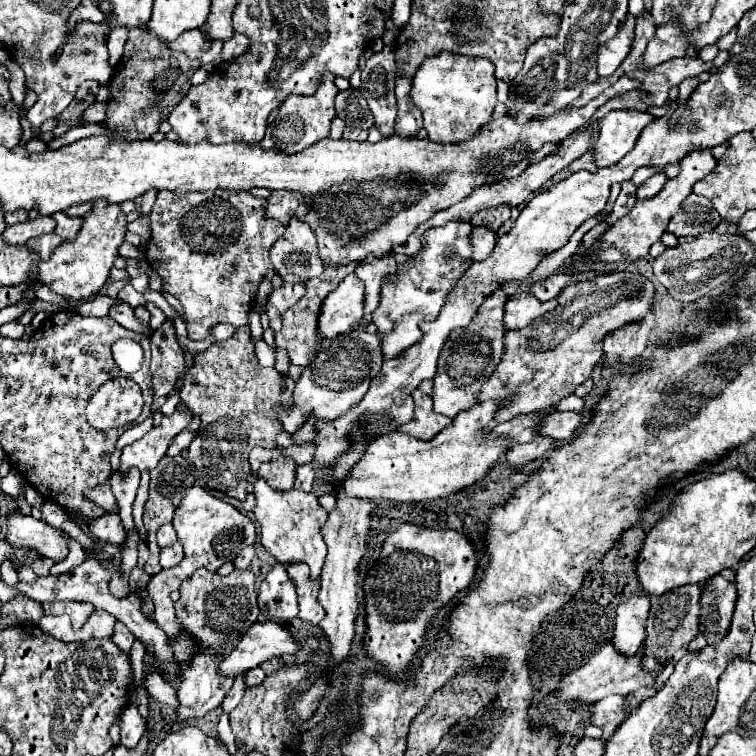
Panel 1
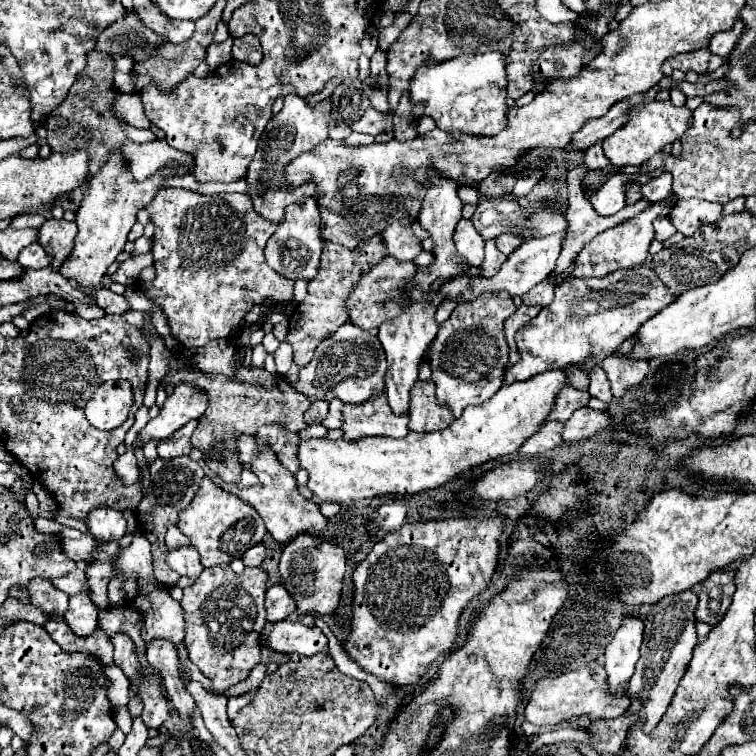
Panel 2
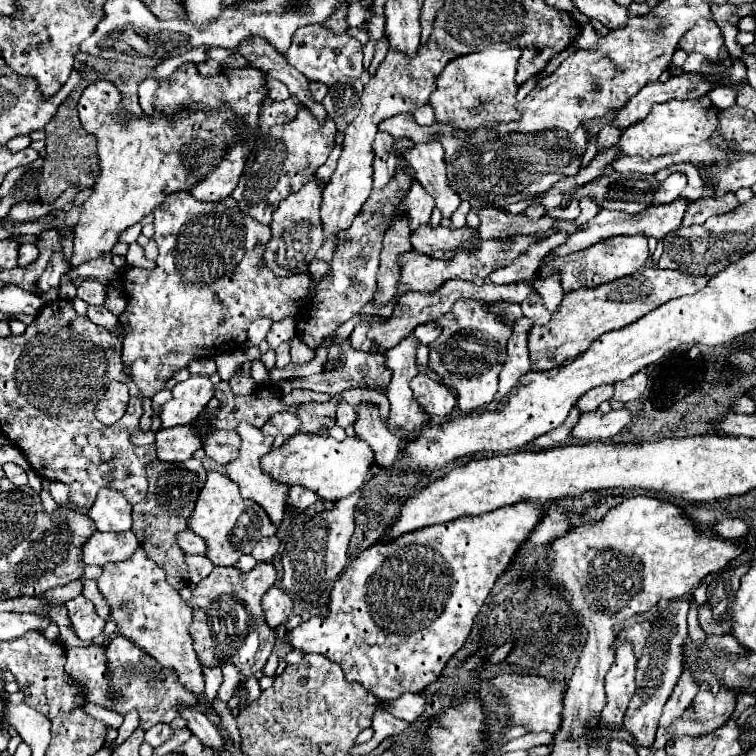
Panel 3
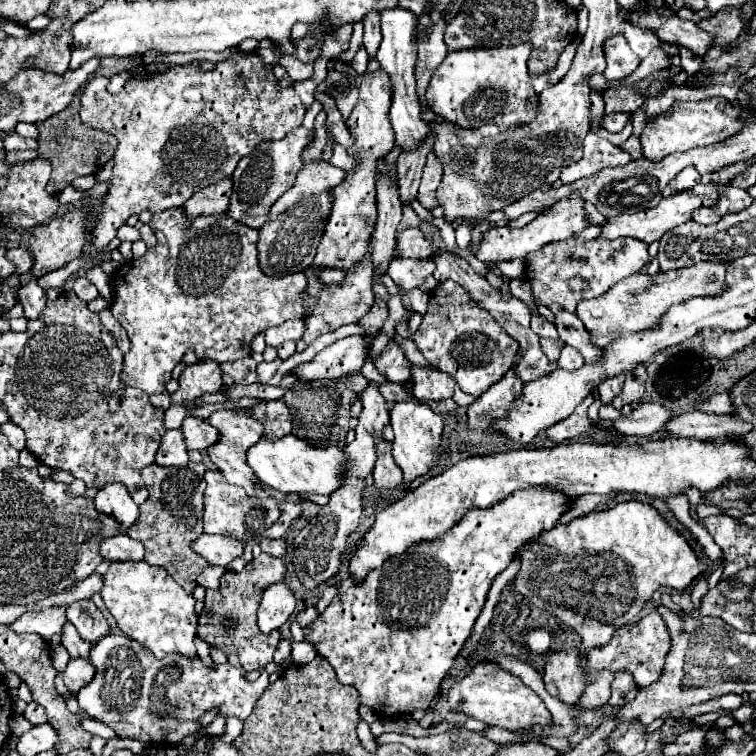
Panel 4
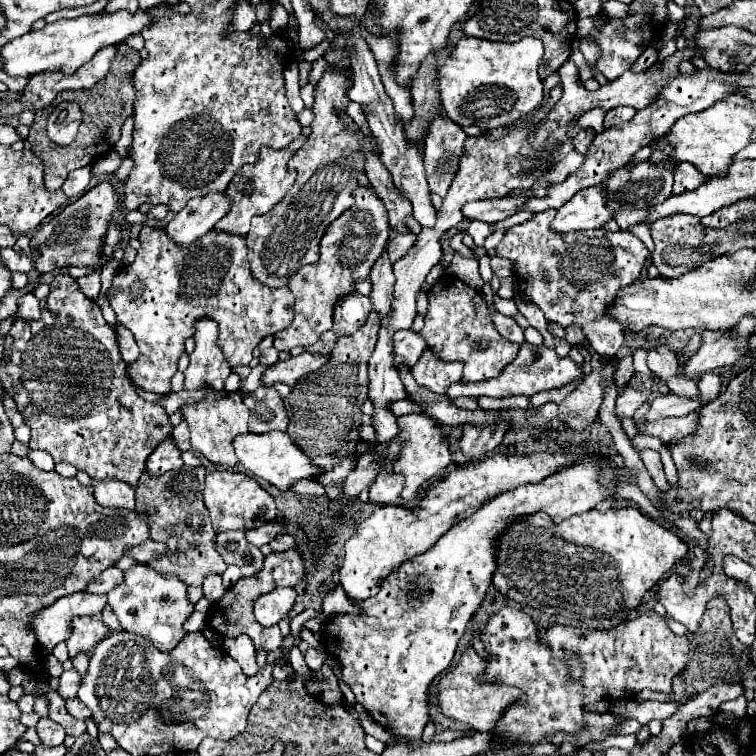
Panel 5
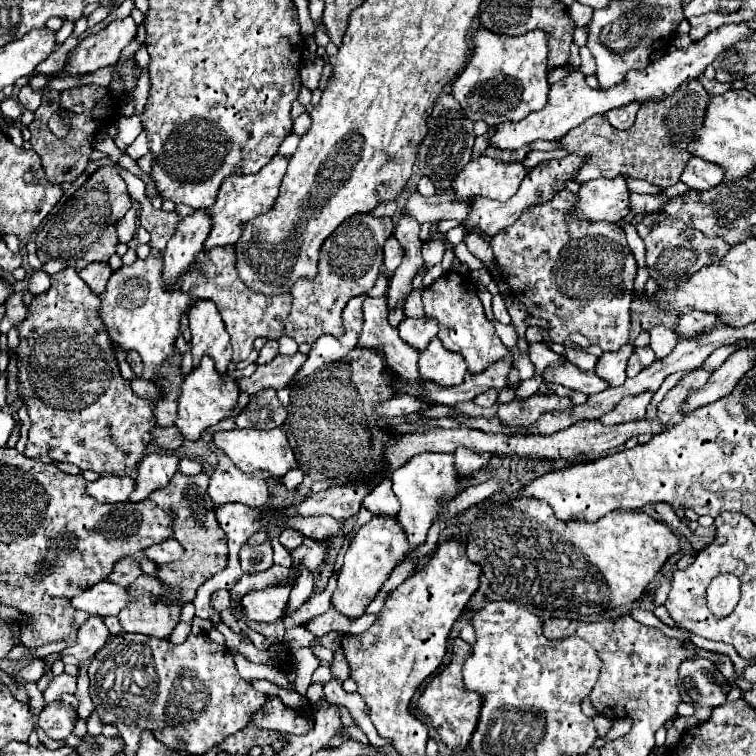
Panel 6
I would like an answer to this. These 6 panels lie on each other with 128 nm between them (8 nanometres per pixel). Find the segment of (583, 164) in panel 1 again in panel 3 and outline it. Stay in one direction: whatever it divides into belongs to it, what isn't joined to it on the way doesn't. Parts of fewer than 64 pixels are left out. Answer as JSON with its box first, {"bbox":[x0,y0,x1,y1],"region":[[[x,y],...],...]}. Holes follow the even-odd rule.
{"bbox":[596,124,620,152],"region":[[[606,124],[598,132],[598,136],[596,136],[596,148],[598,148],[598,152],[602,152],[602,150],[606,150],[610,146],[616,146],[618,144],[618,138],[620,138],[620,128],[614,128],[614,126]]]}

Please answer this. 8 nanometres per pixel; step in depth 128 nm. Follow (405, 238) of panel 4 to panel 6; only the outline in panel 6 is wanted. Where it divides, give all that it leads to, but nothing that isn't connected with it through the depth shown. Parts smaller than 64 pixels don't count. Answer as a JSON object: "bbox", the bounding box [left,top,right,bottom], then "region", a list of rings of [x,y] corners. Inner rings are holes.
{"bbox":[384,236,404,272],"region":[[[390,236],[384,246],[384,268],[394,272],[400,266],[402,256],[404,256],[404,250],[400,248],[400,242],[394,236]]]}

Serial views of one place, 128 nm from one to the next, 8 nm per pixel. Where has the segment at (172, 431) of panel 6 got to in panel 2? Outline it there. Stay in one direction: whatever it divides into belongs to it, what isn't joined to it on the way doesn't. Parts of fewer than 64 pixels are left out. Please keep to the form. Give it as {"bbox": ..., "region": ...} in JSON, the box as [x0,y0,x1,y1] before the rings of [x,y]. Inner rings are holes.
{"bbox":[238,436,256,464],"region":[[[242,436],[240,438],[240,448],[238,448],[238,454],[240,454],[240,460],[244,464],[250,464],[252,462],[252,456],[256,456],[256,442],[252,436]]]}

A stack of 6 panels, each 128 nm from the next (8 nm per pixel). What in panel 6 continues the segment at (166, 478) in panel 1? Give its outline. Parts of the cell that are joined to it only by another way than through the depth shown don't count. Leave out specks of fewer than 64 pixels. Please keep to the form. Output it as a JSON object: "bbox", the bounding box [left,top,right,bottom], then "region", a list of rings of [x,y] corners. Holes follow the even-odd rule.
{"bbox":[150,472,228,602],"region":[[[176,472],[168,486],[152,492],[150,498],[166,512],[172,512],[172,538],[176,538],[184,548],[184,556],[172,564],[160,564],[156,568],[156,576],[170,586],[180,584],[180,588],[184,588],[184,602],[192,602],[196,598],[198,586],[212,578],[216,572],[224,570],[228,562],[226,536],[224,530],[218,526],[214,506],[208,496],[208,476],[204,472],[200,472],[198,476]]]}

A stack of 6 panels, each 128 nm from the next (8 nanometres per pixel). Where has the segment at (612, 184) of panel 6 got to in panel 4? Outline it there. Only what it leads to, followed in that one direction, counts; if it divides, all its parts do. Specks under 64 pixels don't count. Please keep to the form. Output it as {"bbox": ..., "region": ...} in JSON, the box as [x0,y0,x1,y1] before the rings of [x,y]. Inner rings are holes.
{"bbox":[466,194,588,266],"region":[[[572,194],[570,200],[560,200],[558,204],[554,204],[550,210],[546,210],[544,214],[540,214],[536,220],[532,220],[530,224],[526,224],[524,228],[508,228],[508,226],[492,226],[488,232],[482,232],[482,238],[480,238],[480,246],[478,250],[474,252],[472,250],[472,244],[466,246],[466,250],[476,258],[480,260],[484,266],[490,266],[490,264],[498,264],[498,262],[510,262],[510,260],[516,260],[516,258],[526,258],[530,252],[536,252],[540,250],[544,244],[550,244],[550,242],[558,242],[558,240],[566,240],[570,238],[572,234],[576,232],[582,232],[588,224],[584,220],[584,200],[576,194]]]}

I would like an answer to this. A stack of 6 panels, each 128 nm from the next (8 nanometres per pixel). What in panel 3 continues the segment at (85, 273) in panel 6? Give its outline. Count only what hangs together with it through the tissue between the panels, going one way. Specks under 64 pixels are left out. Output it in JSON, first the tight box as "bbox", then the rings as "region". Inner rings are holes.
{"bbox":[78,280,106,306],"region":[[[84,280],[78,286],[78,298],[82,298],[86,304],[96,304],[102,306],[106,302],[106,286],[98,280]]]}

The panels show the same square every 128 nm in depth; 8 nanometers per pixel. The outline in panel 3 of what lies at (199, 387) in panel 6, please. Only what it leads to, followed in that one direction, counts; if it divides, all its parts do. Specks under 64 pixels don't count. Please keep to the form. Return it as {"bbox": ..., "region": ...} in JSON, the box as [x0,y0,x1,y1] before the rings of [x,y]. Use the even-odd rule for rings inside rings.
{"bbox":[226,424,290,528],"region":[[[240,424],[240,426],[238,426],[238,434],[242,436],[242,448],[240,448],[238,458],[226,466],[228,476],[230,476],[230,480],[234,480],[234,482],[240,486],[240,494],[242,494],[244,498],[254,500],[256,504],[260,504],[260,506],[266,510],[266,514],[270,516],[272,524],[278,528],[278,526],[282,524],[286,512],[290,510],[290,508],[286,506],[288,484],[280,484],[280,482],[272,480],[272,478],[260,468],[260,456],[264,456],[264,454],[268,454],[268,452],[272,450],[272,442],[264,442],[266,436],[264,436],[260,430],[256,430],[254,426],[250,426],[250,424]]]}

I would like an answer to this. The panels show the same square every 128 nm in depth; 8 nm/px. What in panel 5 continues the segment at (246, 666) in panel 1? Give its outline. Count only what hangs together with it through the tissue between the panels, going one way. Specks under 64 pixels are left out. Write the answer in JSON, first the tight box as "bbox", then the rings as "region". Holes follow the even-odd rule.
{"bbox":[322,458,618,740],"region":[[[588,458],[580,464],[550,474],[538,484],[526,484],[516,490],[502,492],[500,496],[480,506],[476,512],[458,520],[428,552],[406,560],[406,564],[400,564],[400,568],[382,580],[380,592],[376,596],[360,602],[352,600],[352,604],[360,608],[360,614],[338,614],[326,622],[322,630],[322,640],[326,638],[326,652],[334,654],[342,668],[344,684],[350,686],[356,700],[366,706],[374,722],[396,736],[414,740],[422,738],[422,730],[430,720],[428,688],[438,674],[450,668],[458,640],[462,638],[466,624],[478,610],[488,586],[492,584],[492,572],[496,572],[496,548],[502,534],[514,520],[536,512],[546,512],[554,524],[560,524],[562,520],[588,512],[600,502],[612,498],[618,484],[610,484],[606,488],[598,486],[598,462],[600,458]]]}

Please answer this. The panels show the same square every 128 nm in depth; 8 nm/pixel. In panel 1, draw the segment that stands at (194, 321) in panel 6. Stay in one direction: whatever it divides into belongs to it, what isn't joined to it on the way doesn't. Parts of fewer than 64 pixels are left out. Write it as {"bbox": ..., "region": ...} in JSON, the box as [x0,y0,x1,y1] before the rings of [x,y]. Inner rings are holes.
{"bbox":[120,412,192,474],"region":[[[174,412],[172,416],[164,416],[162,424],[152,428],[144,438],[126,446],[120,456],[120,472],[128,474],[132,468],[140,472],[148,472],[156,468],[160,458],[166,454],[172,438],[188,428],[192,420],[192,412]]]}

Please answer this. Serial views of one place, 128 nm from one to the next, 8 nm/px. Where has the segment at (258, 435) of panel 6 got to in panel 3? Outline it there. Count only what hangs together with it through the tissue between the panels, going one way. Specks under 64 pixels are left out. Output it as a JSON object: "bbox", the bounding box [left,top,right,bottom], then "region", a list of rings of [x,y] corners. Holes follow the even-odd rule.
{"bbox":[262,432,376,502],"region":[[[298,432],[290,440],[286,440],[284,446],[274,448],[270,454],[262,458],[262,468],[278,482],[282,484],[300,484],[308,490],[316,492],[322,500],[336,502],[340,498],[346,498],[354,494],[368,476],[368,470],[376,466],[376,458],[372,454],[372,448],[360,440],[360,438],[346,438],[346,440],[334,440],[326,434],[302,434]]]}

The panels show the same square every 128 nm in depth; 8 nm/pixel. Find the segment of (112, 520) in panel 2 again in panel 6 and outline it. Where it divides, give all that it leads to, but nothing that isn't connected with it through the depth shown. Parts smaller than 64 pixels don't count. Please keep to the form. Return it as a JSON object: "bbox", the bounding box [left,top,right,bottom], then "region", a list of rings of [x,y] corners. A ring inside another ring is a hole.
{"bbox":[86,476,136,502],"region":[[[102,476],[96,482],[88,482],[86,492],[98,502],[128,502],[136,482],[128,476]]]}

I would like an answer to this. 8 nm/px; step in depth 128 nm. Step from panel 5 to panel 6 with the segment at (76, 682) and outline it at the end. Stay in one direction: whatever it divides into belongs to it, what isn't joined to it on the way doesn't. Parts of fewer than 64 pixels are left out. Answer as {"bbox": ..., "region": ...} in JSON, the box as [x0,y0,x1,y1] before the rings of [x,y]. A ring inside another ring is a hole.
{"bbox":[44,674,76,706],"region":[[[60,674],[52,678],[48,688],[44,690],[44,706],[60,700],[62,694],[74,694],[74,692],[76,692],[76,678],[68,674]]]}

